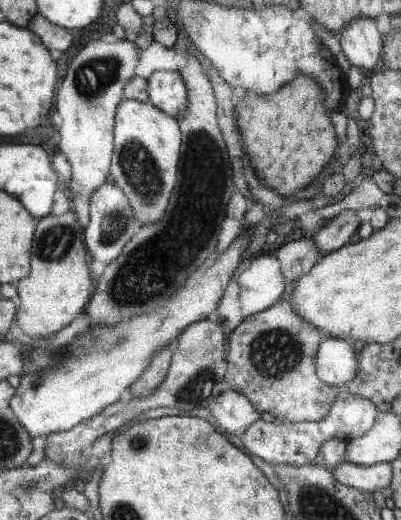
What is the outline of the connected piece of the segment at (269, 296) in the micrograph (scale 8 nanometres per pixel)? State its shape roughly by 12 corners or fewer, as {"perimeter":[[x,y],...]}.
{"perimeter":[[254,256],[236,278],[242,318],[281,298],[278,259]]}

